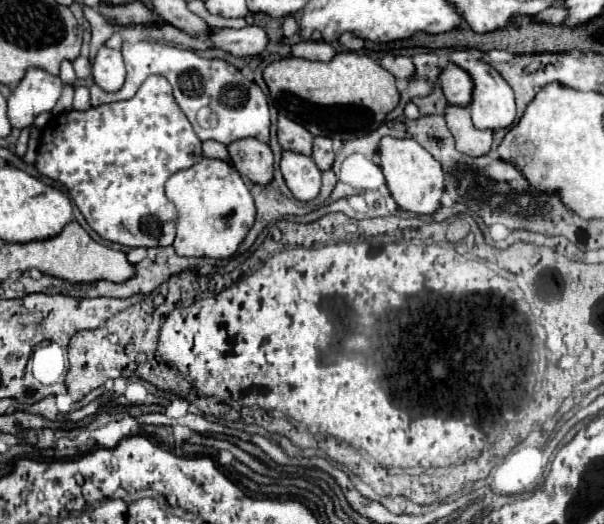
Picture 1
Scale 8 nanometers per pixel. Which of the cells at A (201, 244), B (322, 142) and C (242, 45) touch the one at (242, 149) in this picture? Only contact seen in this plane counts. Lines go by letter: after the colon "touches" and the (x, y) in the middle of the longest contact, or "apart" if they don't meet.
A: touches (239, 173)
B: apart
C: apart

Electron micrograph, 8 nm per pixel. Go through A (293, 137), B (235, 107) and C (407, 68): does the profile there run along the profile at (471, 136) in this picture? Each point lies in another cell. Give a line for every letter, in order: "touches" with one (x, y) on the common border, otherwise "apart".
A: apart
B: apart
C: apart

